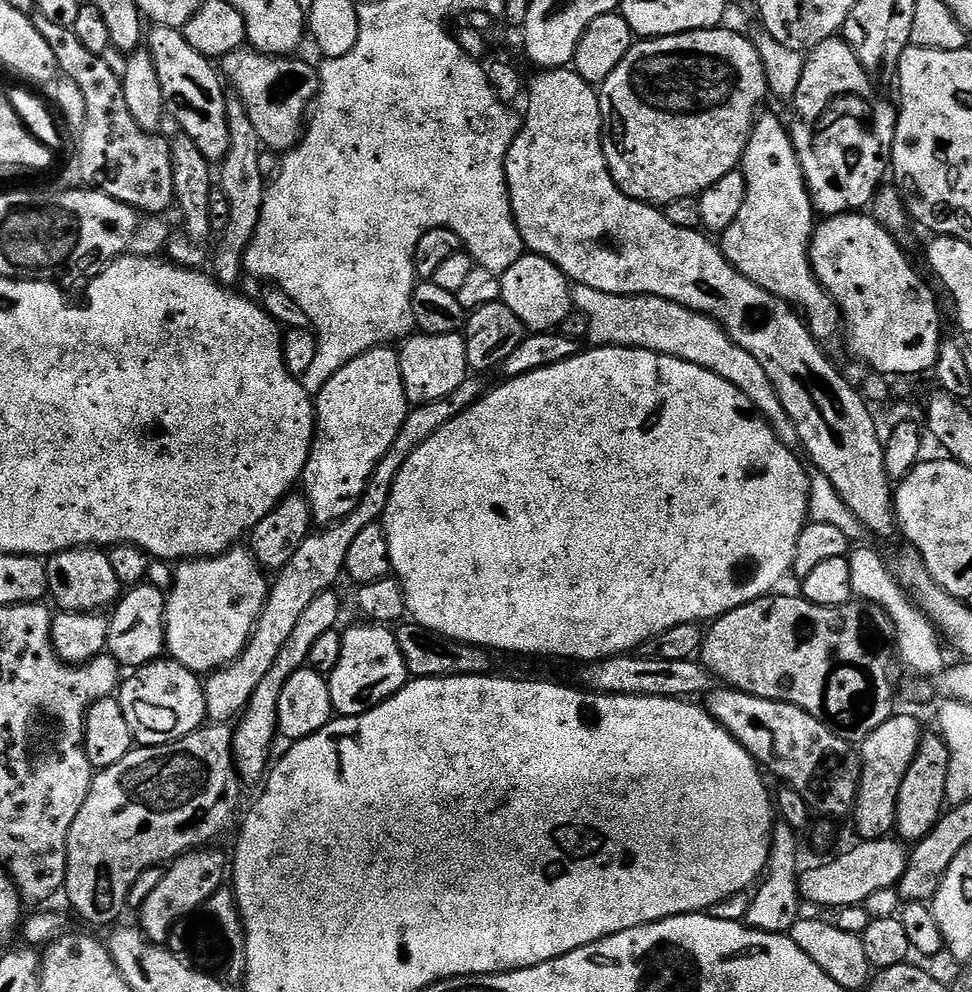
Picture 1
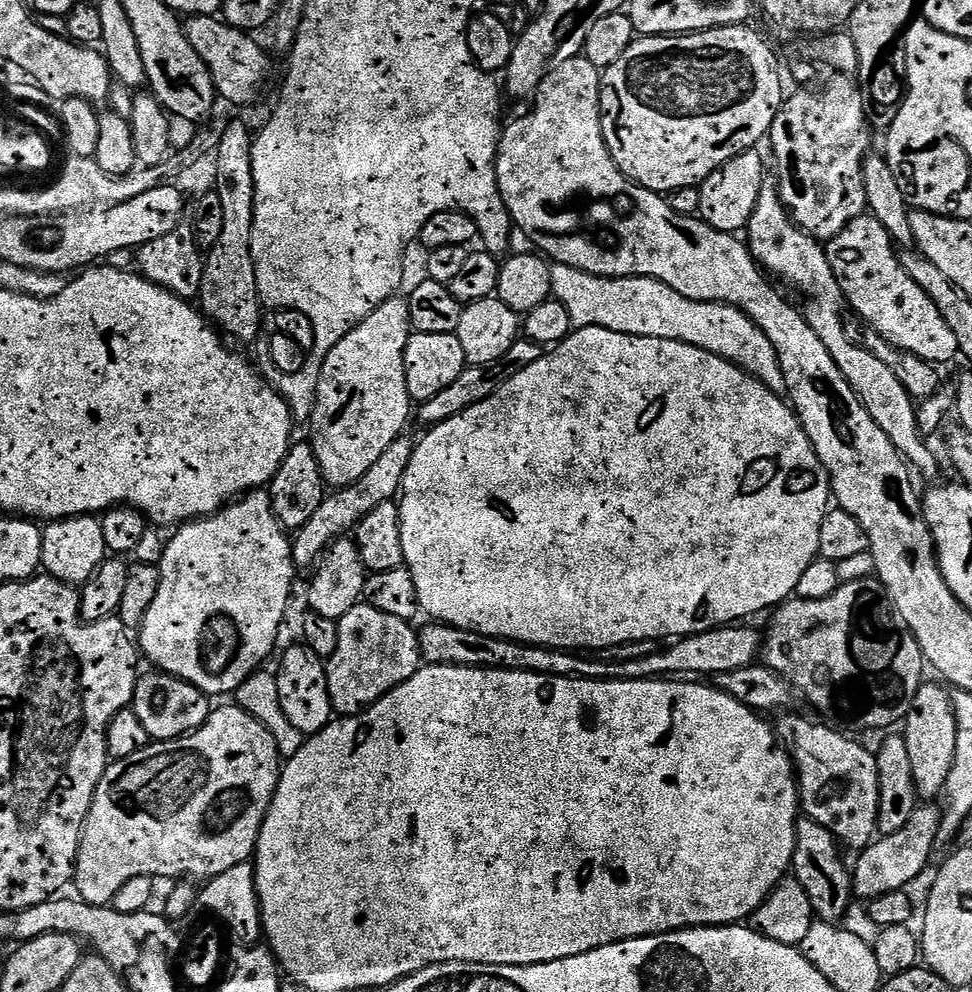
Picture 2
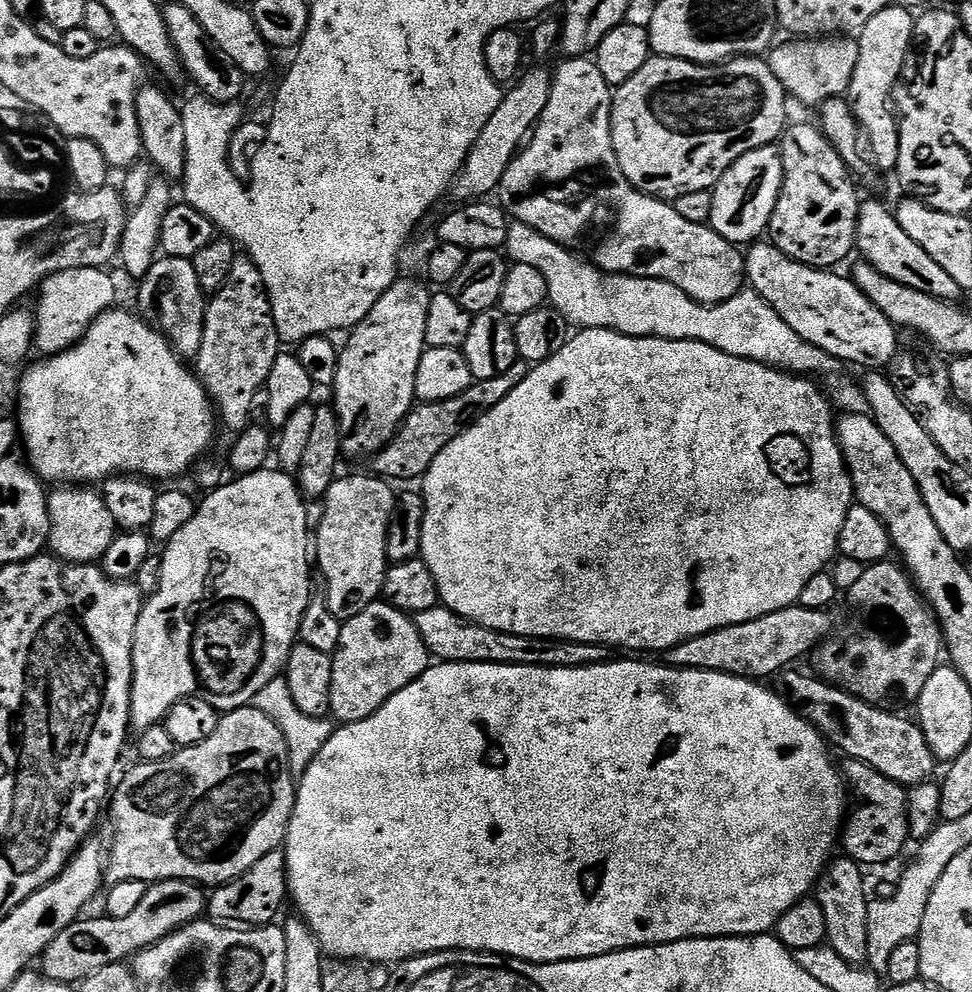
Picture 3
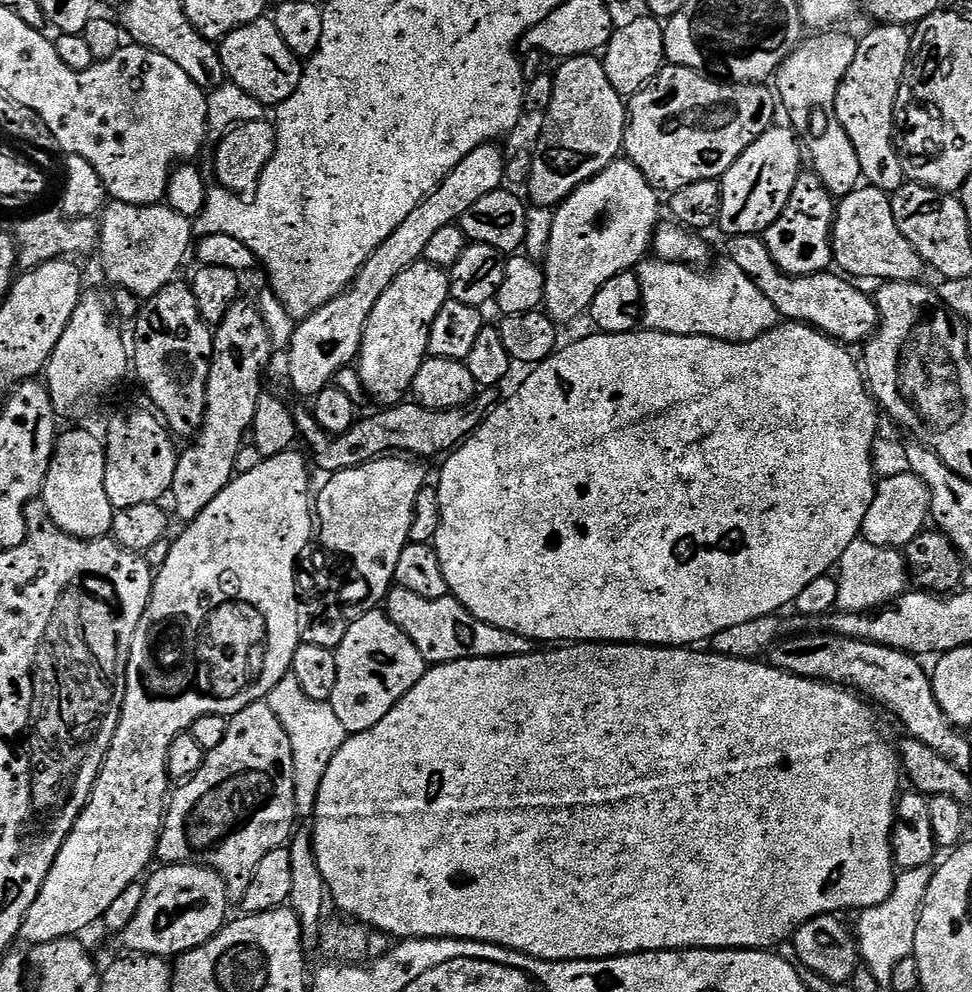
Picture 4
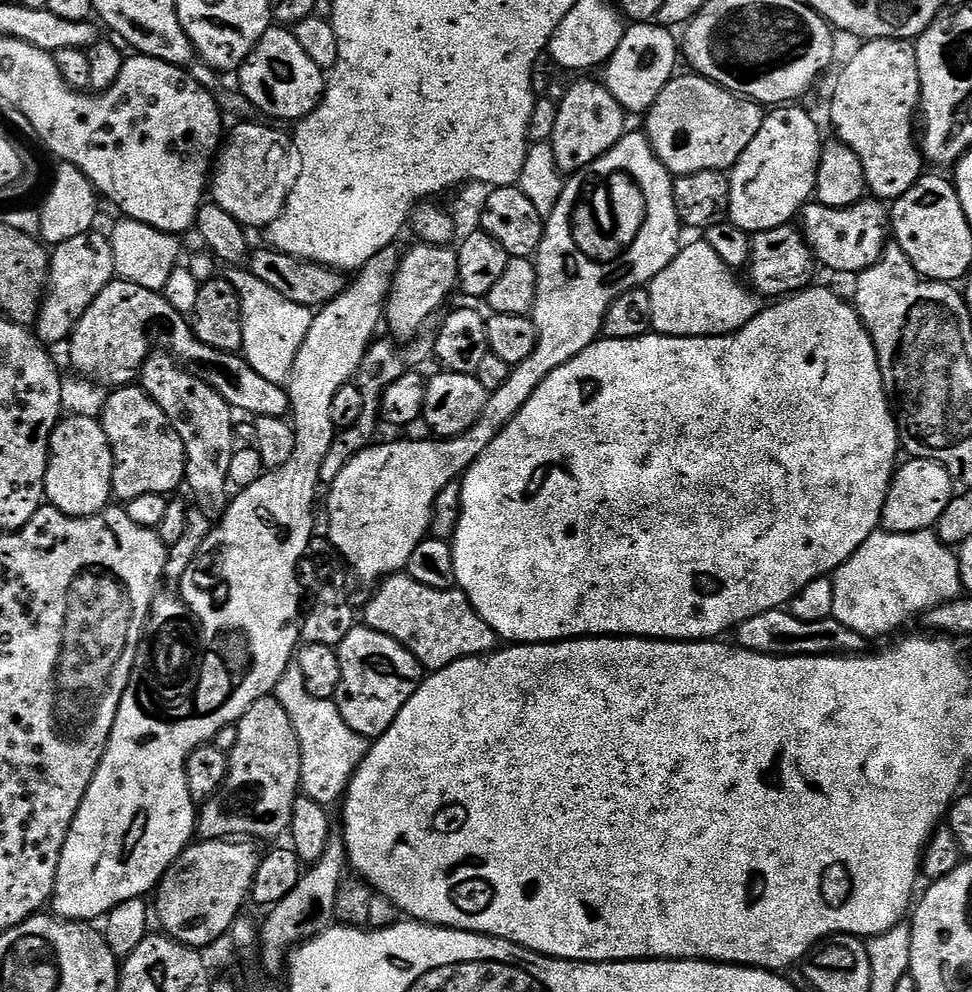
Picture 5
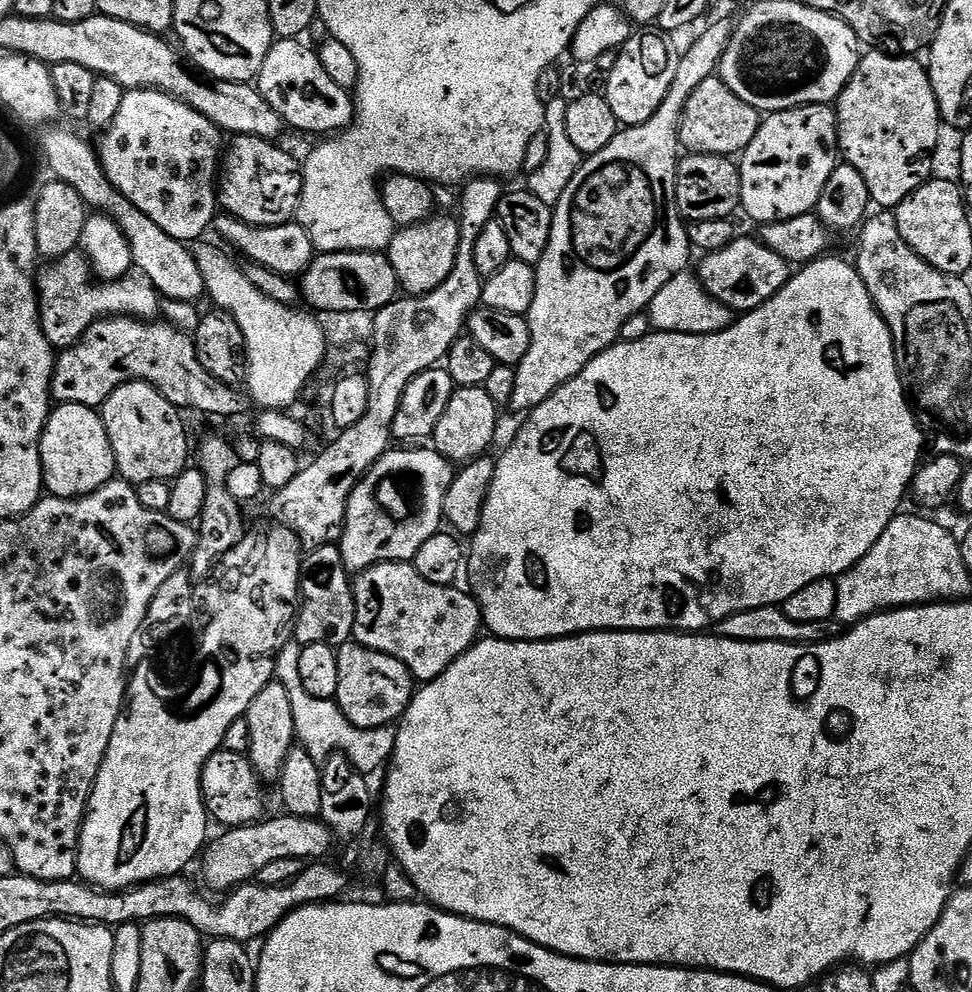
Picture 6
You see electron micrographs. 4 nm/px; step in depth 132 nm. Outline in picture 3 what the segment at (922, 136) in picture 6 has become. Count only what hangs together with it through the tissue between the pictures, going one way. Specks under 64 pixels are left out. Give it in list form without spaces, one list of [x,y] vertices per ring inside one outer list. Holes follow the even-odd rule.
[[[903,6],[883,8],[858,33],[860,49],[858,66],[852,75],[852,81],[846,93],[852,112],[860,125],[863,139],[866,141],[870,160],[877,169],[891,173],[898,162],[900,149],[900,129],[897,117],[892,117],[888,103],[892,100],[892,91],[904,72],[904,63],[908,60],[908,48],[914,44],[914,16]]]

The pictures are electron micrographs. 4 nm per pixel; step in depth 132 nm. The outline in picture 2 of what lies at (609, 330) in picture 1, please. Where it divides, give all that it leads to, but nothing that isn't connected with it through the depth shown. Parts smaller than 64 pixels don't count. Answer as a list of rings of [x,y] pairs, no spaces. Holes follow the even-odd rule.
[[[552,264],[548,273],[552,296],[566,306],[573,329],[601,328],[627,336],[689,344],[738,365],[762,381],[771,392],[784,394],[788,391],[778,354],[774,346],[770,346],[770,338],[766,338],[766,334],[762,334],[760,327],[744,312],[728,304],[694,302],[690,298],[682,298],[678,290],[670,290],[670,286],[662,282],[641,276],[632,276],[627,280],[606,280],[565,264]]]

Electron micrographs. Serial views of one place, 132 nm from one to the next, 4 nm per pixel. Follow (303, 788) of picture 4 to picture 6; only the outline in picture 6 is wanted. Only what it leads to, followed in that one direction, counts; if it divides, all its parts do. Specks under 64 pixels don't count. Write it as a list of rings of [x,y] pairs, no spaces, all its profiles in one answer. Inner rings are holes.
[[[294,638],[282,646],[276,655],[275,683],[286,686],[286,695],[290,698],[290,710],[294,710],[294,726],[299,747],[308,751],[311,760],[323,762],[335,752],[341,752],[351,764],[365,774],[373,774],[385,767],[391,761],[396,745],[396,728],[387,724],[381,728],[359,728],[346,718],[335,700],[313,698],[302,686],[302,677],[299,672],[299,663],[302,658],[302,645]]]

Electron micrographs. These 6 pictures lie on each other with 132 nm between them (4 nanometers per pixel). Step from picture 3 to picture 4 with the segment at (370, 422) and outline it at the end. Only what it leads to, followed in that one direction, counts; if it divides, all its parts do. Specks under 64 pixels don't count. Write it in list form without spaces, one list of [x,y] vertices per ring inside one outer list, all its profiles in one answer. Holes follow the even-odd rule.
[[[421,258],[417,264],[412,264],[378,298],[374,310],[370,310],[370,318],[366,322],[366,330],[362,334],[362,346],[358,357],[358,371],[362,378],[362,386],[369,397],[377,400],[377,405],[391,406],[399,404],[411,393],[412,383],[422,366],[422,362],[427,360],[428,339],[430,338],[430,326],[434,326],[434,318],[438,318],[438,310],[450,299],[448,290],[449,273],[445,269],[428,263]]]

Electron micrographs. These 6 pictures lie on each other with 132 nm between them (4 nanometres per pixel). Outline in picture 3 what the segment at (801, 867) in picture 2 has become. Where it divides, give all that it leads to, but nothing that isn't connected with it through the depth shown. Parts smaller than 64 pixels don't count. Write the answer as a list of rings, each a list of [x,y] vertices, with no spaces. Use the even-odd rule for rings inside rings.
[[[843,854],[837,855],[820,873],[814,889],[814,898],[818,906],[822,906],[822,914],[826,917],[827,947],[832,948],[834,954],[842,958],[842,962],[864,966],[867,965],[870,950],[866,930],[870,896],[864,893],[864,876],[860,872],[863,872],[861,865],[856,861]]]

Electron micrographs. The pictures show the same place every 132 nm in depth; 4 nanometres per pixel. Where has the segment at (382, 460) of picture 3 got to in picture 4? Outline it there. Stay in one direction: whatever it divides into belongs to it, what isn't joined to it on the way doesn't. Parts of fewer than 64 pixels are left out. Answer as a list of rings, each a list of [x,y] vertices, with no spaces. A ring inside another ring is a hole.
[[[484,390],[477,395],[476,399],[472,401],[471,405],[467,408],[455,408],[454,410],[442,410],[441,412],[435,412],[434,410],[430,410],[429,408],[424,408],[422,405],[417,404],[415,402],[401,402],[399,404],[393,404],[391,406],[385,407],[383,410],[376,410],[380,412],[376,412],[373,416],[368,416],[365,418],[357,419],[356,424],[350,430],[346,430],[342,434],[333,434],[331,432],[325,432],[324,427],[319,424],[316,419],[312,416],[311,411],[307,407],[299,408],[298,406],[292,408],[292,413],[294,414],[294,422],[296,423],[296,431],[298,433],[299,439],[301,441],[305,440],[306,443],[312,447],[312,456],[311,459],[314,461],[316,459],[316,464],[318,467],[324,471],[324,474],[331,474],[334,472],[341,472],[342,470],[354,470],[358,466],[362,466],[363,464],[369,464],[372,460],[379,460],[381,456],[387,456],[389,454],[407,454],[412,458],[425,458],[424,456],[440,456],[443,457],[445,454],[453,451],[457,446],[464,443],[465,440],[468,439],[469,436],[472,435],[473,432],[476,431],[477,428],[480,427],[480,424],[484,420],[484,417],[488,415],[489,412],[492,411],[493,408],[496,407],[498,403],[498,396],[495,396],[497,393],[492,390]]]

